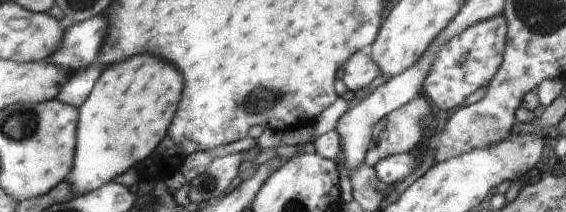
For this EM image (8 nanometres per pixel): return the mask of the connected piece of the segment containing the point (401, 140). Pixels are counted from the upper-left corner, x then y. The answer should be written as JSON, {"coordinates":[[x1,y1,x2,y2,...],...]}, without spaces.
{"coordinates":[[421,93,417,98,406,103,403,107,388,113,373,130,373,137,369,142,364,162,371,167,391,154,409,153,413,147,419,145,427,126,421,125,423,117,435,112,432,103]]}

